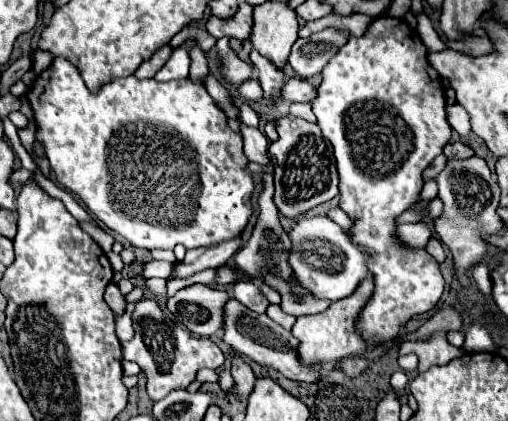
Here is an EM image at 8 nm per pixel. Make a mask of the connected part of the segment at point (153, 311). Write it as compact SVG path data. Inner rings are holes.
M141 299L135 303L133 329L133 339L123 343L123 359L135 361L143 369L147 375L147 393L153 401L163 399L171 389L187 387L191 381L195 381L199 369L219 369L225 361L225 355L209 337L193 337L191 331L171 321L167 309L161 309L159 301L155 299Z

